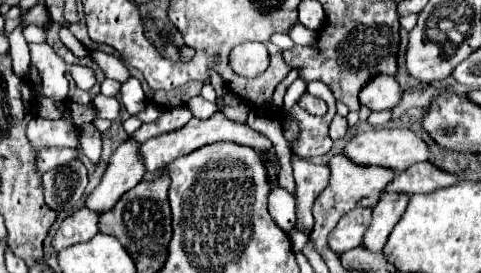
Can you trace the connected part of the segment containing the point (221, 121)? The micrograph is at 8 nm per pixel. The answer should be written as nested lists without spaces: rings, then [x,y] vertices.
[[[216,112],[214,116],[210,116],[206,120],[192,118],[182,130],[174,130],[170,134],[162,134],[158,138],[150,138],[148,142],[140,144],[140,158],[144,162],[146,172],[154,174],[154,172],[160,172],[162,168],[166,168],[172,160],[176,160],[180,156],[186,156],[186,154],[194,152],[200,146],[206,146],[206,144],[212,144],[212,142],[220,142],[220,140],[232,140],[232,142],[238,142],[238,144],[244,144],[244,146],[252,146],[254,150],[270,150],[270,140],[268,138],[262,138],[250,126],[240,126],[238,122],[228,120],[222,112]]]

